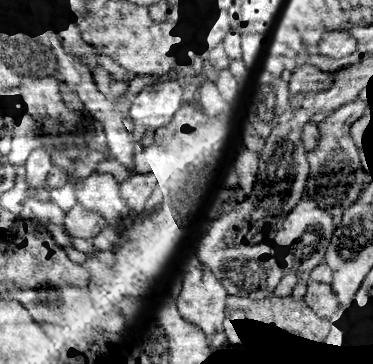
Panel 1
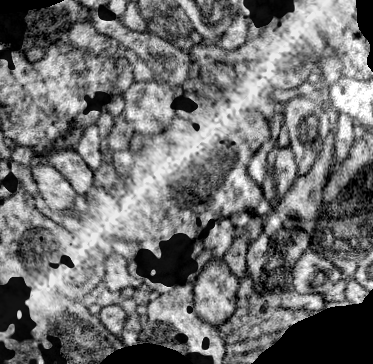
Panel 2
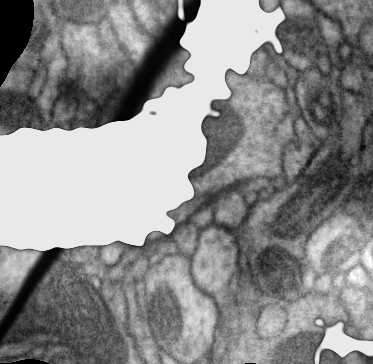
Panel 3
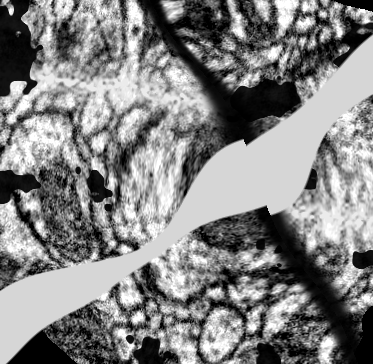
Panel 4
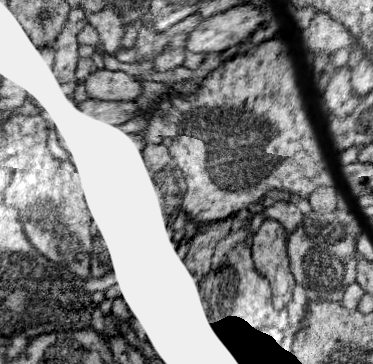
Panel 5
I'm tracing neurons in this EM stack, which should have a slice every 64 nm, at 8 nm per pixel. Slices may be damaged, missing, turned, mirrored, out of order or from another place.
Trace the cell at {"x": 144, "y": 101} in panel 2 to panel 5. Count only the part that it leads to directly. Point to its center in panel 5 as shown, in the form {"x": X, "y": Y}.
{"x": 226, "y": 30}

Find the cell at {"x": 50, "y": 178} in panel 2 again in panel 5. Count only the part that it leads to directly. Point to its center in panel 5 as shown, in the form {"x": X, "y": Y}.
{"x": 105, "y": 114}

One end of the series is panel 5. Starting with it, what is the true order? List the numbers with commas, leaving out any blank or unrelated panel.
5, 1, 3, 4, 2

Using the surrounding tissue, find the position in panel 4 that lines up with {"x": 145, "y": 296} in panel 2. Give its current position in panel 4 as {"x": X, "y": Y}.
{"x": 158, "y": 321}

